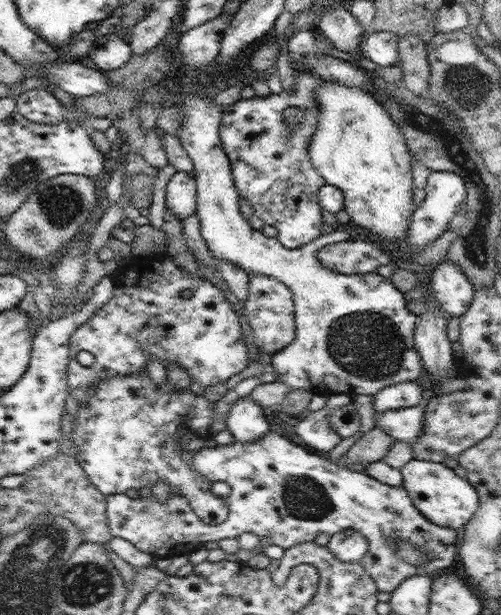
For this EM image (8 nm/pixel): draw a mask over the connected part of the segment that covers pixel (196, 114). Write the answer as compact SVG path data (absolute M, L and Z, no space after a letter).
M186 79L178 81L178 98L173 102L173 104L177 105L177 107L181 109L181 124L177 126L179 127L178 137L182 144L182 148L186 150L188 156L193 160L193 165L195 167L197 201L196 216L200 221L201 236L205 239L205 244L209 247L209 250L211 250L211 255L213 255L217 261L231 261L239 265L241 269L247 271L247 274L255 273L259 275L267 275L268 278L275 278L291 290L295 306L295 339L293 339L293 341L291 341L282 352L277 352L277 354L271 357L271 365L275 368L275 372L278 374L277 380L288 384L291 387L291 390L297 388L305 389L311 391L313 394L319 394L319 396L323 396L324 394L333 395L334 393L349 393L354 396L356 394L375 395L385 387L401 382L407 382L409 380L419 379L424 374L421 355L419 355L419 351L414 347L415 323L419 321L419 316L409 311L407 303L405 302L404 294L391 283L391 280L384 278L376 272L367 272L367 274L334 273L328 268L325 268L317 258L318 251L321 247L324 247L327 244L351 239L352 232L349 231L351 224L347 226L340 225L340 228L335 228L331 234L321 234L317 239L304 244L302 247L288 249L281 244L281 241L277 236L267 237L263 235L261 231L253 230L252 226L249 225L249 222L243 218L243 214L240 212L239 207L240 194L233 183L232 168L230 167L228 157L225 155L223 150L219 134L219 125L221 125L223 108L219 108L219 106L213 102L213 94L214 93L211 90L206 89L205 87L197 86L197 84L193 84L193 82L187 83Z

